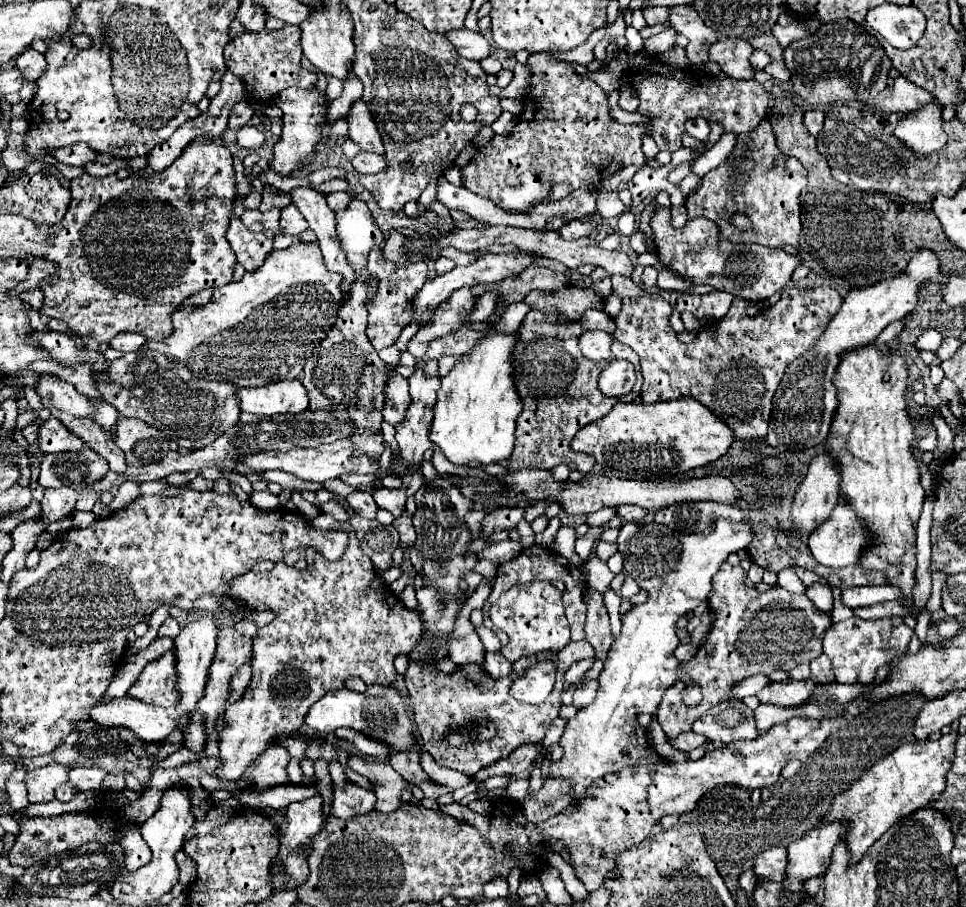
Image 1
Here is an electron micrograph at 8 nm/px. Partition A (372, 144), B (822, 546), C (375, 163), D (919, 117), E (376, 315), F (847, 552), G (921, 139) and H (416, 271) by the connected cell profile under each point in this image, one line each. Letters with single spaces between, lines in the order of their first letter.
A
B F
C
D G
E H

